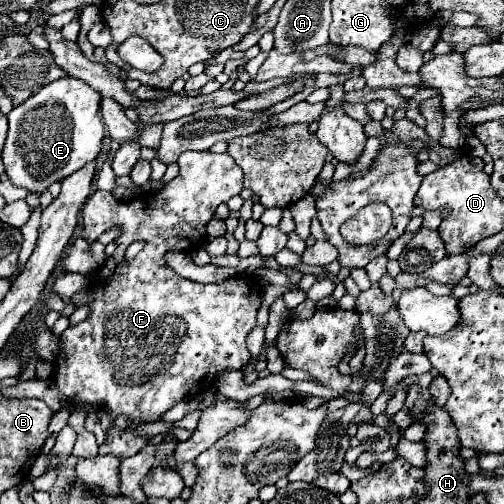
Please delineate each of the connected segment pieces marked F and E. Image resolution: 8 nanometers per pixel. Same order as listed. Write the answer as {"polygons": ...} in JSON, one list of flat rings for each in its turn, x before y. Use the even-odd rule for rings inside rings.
{"polygons":[[[187,151,179,157,179,175,165,185,161,193,141,195,131,203,121,203,107,191,95,191,83,207,83,237,97,239,99,231,107,231,113,225,121,227,121,237,117,239,117,251,107,263,97,269,91,279,91,289,95,293,95,303,91,303,91,315,71,325,63,331,61,349,57,355,57,367,53,385,67,397,73,407,83,405,103,405,111,411,111,421,117,417,127,417,129,425,125,429,109,425,107,441,99,447,99,453,115,455,119,459,131,457,151,441,151,437,139,435,137,425,159,421,165,411,183,401,191,391,201,391,203,385,215,383,217,375,225,369,243,369,249,361,249,351,245,345,247,333,255,327,255,317,259,311,261,287,253,277,235,275,223,283,197,283,177,275,171,267,165,265,165,251,179,249,189,251,191,243,205,239,205,227,215,215,217,205,227,203,233,195,239,195,243,189,243,171,227,153,211,151],[133,241,145,241,145,249,133,259,125,261,125,249]],[[67,75,51,81,19,107,13,107,7,115,9,133,1,155,11,183,41,193,53,181,61,181,93,161,99,155,105,137,99,103,101,95,93,87]]]}

